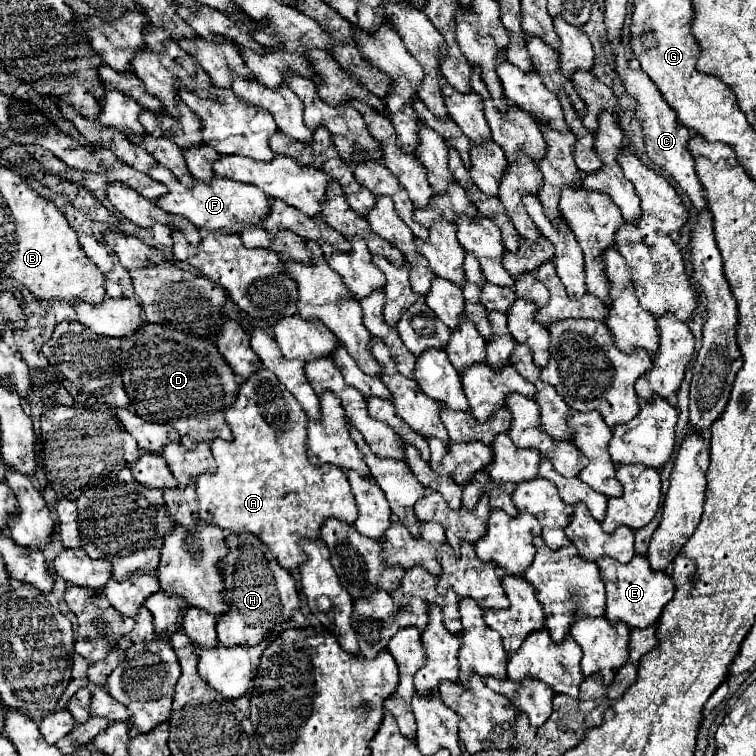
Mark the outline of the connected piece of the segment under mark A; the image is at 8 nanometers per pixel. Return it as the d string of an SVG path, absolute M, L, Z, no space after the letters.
M260 367L254 375L250 375L238 389L236 401L230 409L224 411L224 417L232 429L234 439L214 439L210 443L210 451L218 469L214 473L202 473L196 479L196 495L198 495L198 515L206 523L214 523L230 533L248 531L260 541L264 541L278 563L292 571L300 567L304 561L304 553L298 547L300 537L316 539L320 535L320 527L328 517L336 517L340 521L352 523L356 521L356 503L350 491L350 483L346 473L334 465L312 465L304 453L304 421L306 413L296 401L296 397L278 381L278 377Z

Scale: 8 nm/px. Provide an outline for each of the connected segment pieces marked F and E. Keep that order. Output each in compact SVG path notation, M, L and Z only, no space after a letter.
M156 163L154 167L148 169L148 177L164 183L168 187L168 193L162 195L156 205L168 213L182 215L190 219L198 229L206 231L224 231L224 233L238 233L242 225L252 223L258 225L260 219L270 211L268 197L258 189L256 185L226 179L226 177L212 177L208 183L206 181L194 181L192 187L184 187L166 167Z
M634 555L628 563L618 563L612 557L600 557L596 561L600 577L606 583L606 617L610 621L624 621L630 627L644 629L658 621L664 605L674 595L674 581L664 571L654 571L644 555Z

